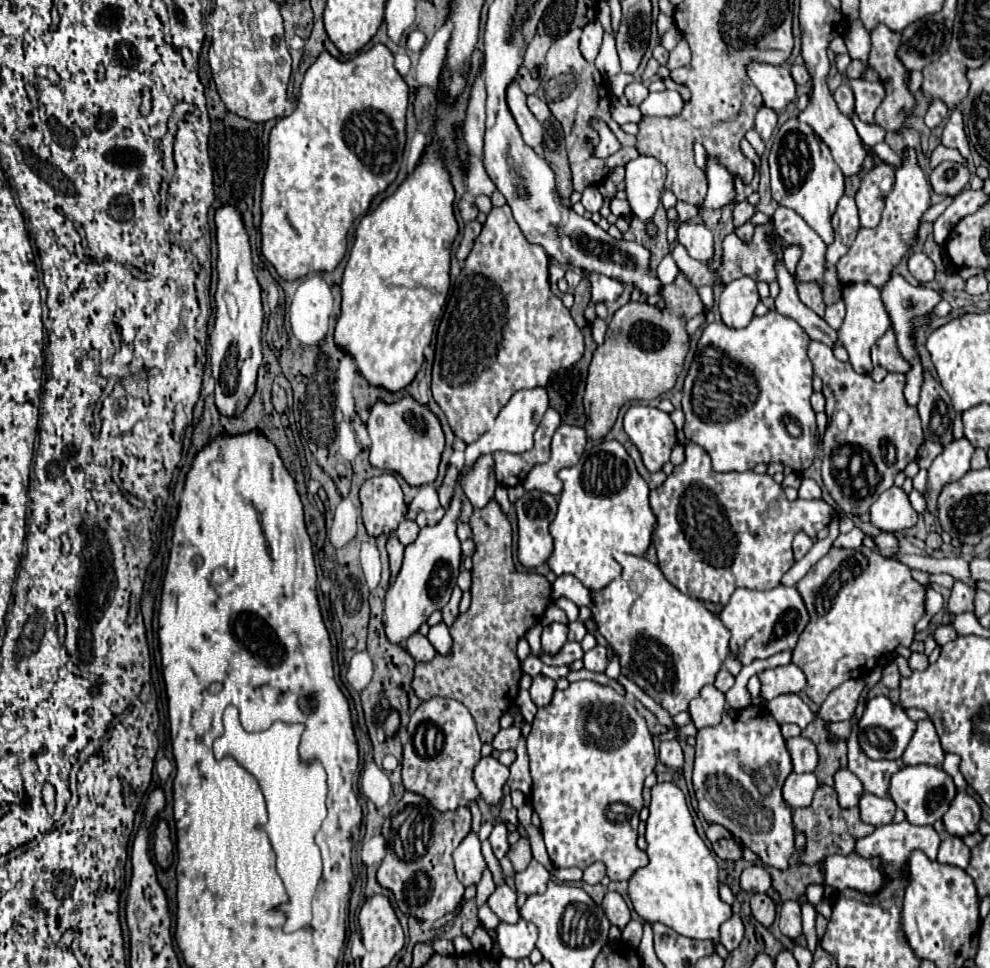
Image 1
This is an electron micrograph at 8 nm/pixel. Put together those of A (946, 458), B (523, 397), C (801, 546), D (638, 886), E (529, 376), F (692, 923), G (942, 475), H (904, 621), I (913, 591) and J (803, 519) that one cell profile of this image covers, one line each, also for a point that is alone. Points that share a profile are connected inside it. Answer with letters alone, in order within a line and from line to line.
A G
B
C
D F
E
H I
J

